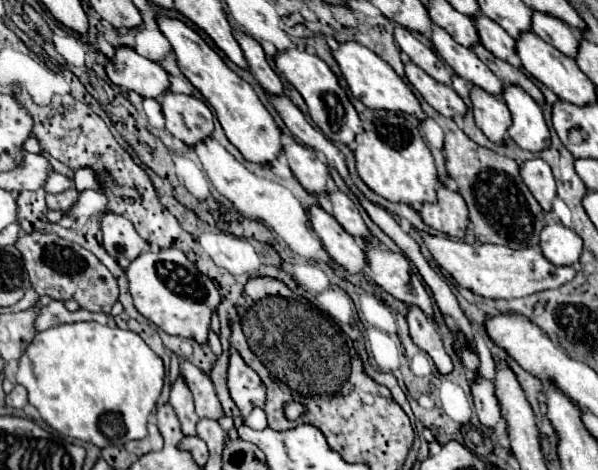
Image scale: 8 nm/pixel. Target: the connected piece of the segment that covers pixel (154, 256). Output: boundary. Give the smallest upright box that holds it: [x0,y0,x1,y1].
[126,248,220,342]

